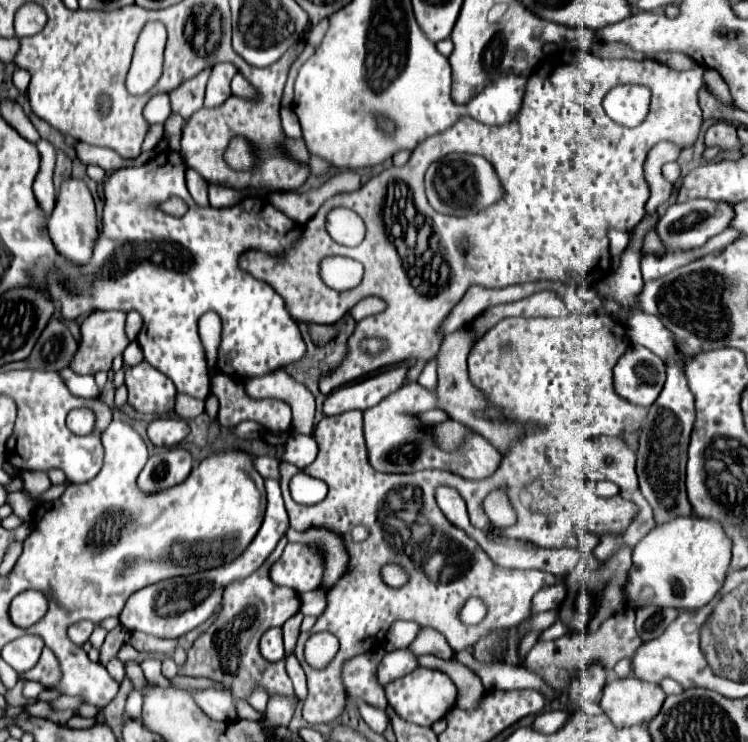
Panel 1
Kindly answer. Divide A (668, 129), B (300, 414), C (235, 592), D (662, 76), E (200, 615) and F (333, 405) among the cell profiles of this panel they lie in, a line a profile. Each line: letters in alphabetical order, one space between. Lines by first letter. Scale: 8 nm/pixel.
A D
B
C
E
F

